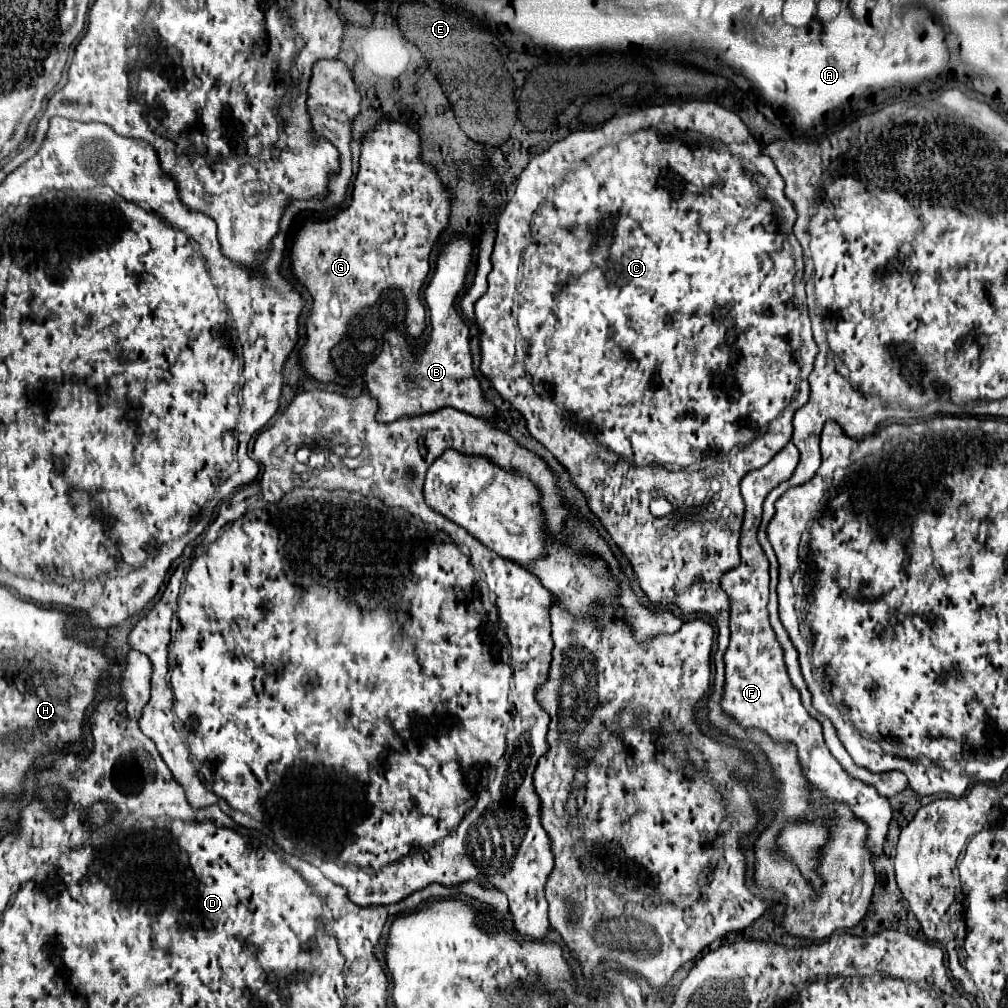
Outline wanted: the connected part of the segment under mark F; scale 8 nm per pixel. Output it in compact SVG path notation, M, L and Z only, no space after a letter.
M789 442L775 458L759 470L745 474L741 480L741 494L745 500L745 520L741 528L741 564L721 578L723 590L731 598L731 644L725 652L725 696L723 696L723 710L739 720L745 728L763 728L771 734L771 738L781 742L795 742L799 762L807 774L807 780L817 792L813 794L819 800L825 794L831 802L845 802L851 810L865 820L869 826L867 846L873 852L873 858L883 852L883 842L887 836L889 820L891 820L891 806L887 798L881 798L877 790L861 780L851 778L843 766L829 754L829 748L823 740L821 724L811 718L811 714L801 704L801 696L793 686L787 666L783 660L783 648L777 642L773 628L767 616L767 600L769 600L769 562L765 552L757 542L757 528L761 524L763 514L763 500L765 496L783 480L791 478L799 462L799 450L793 442Z

